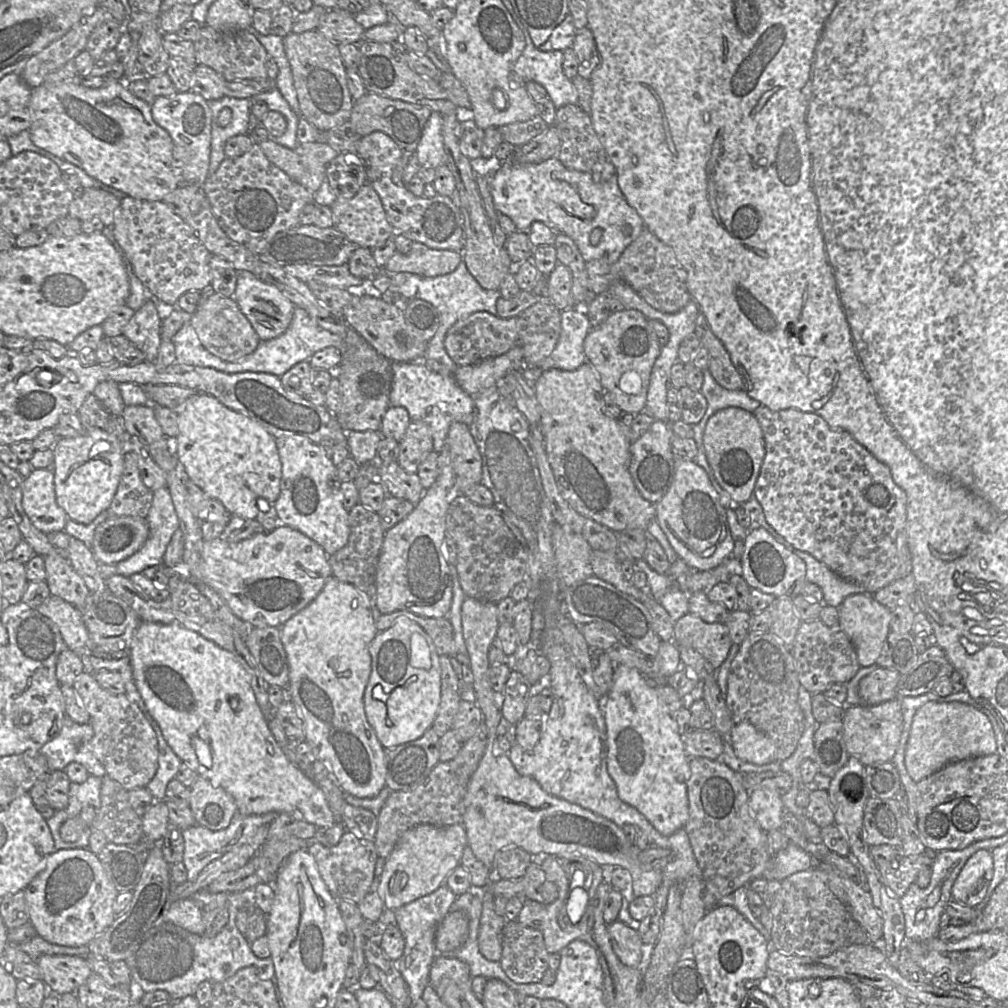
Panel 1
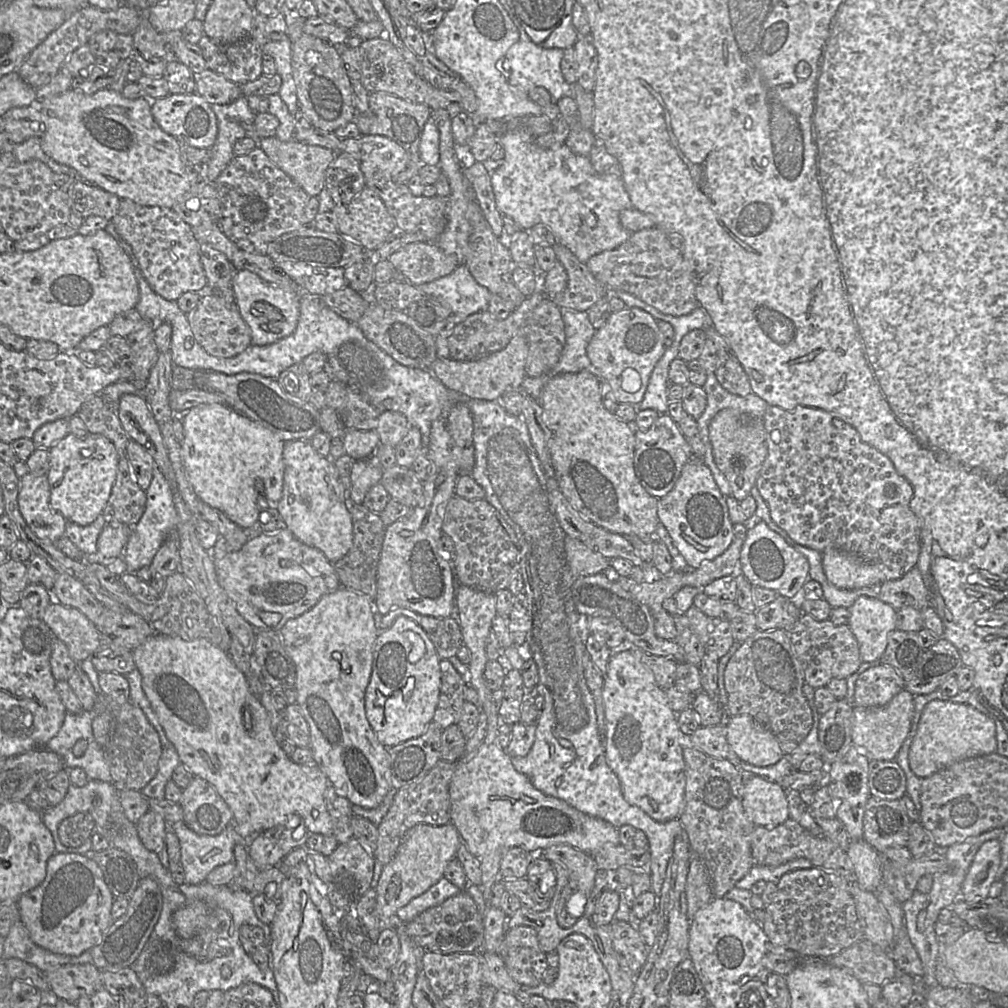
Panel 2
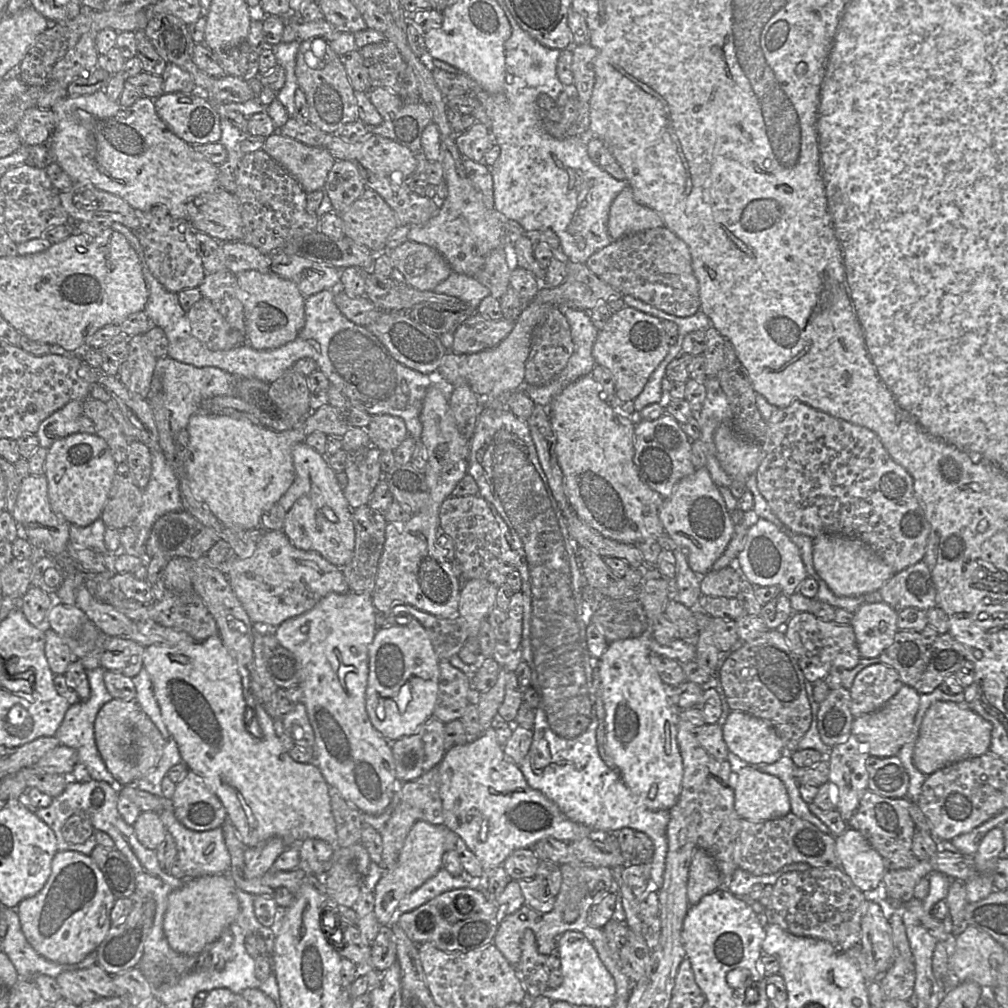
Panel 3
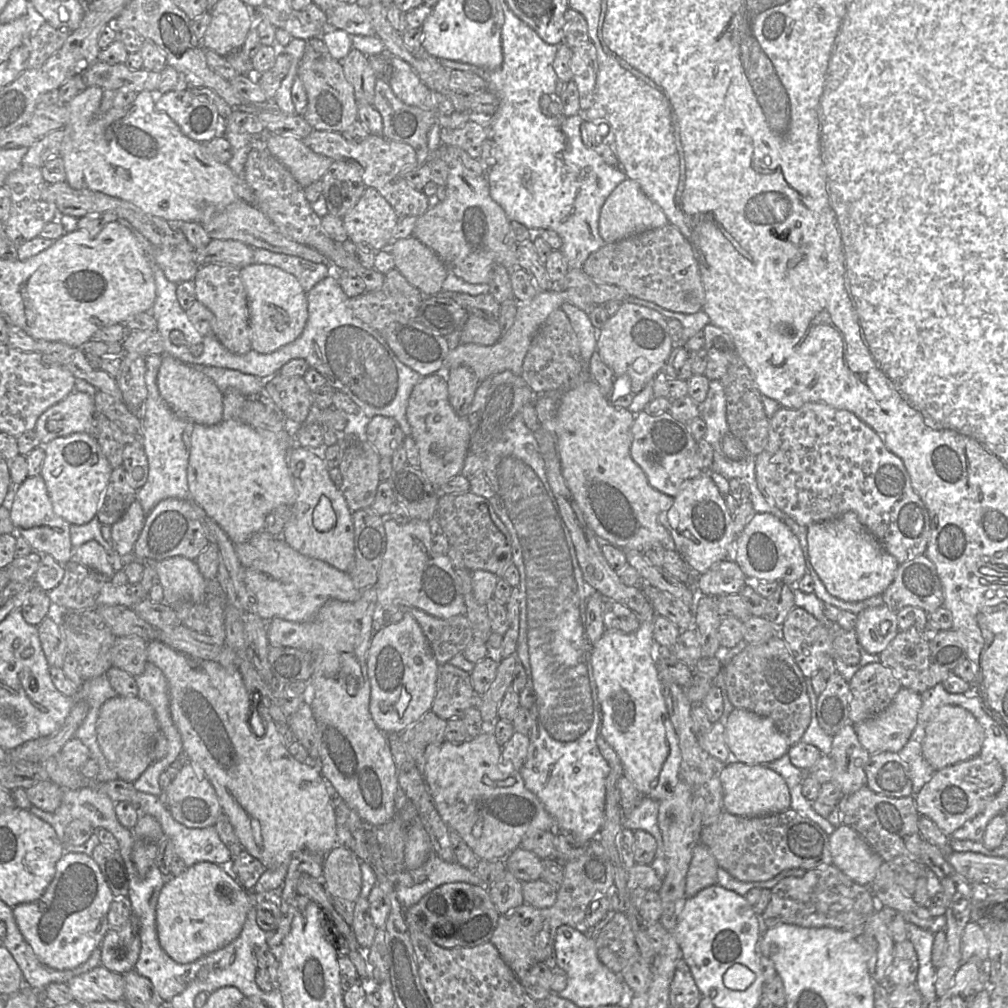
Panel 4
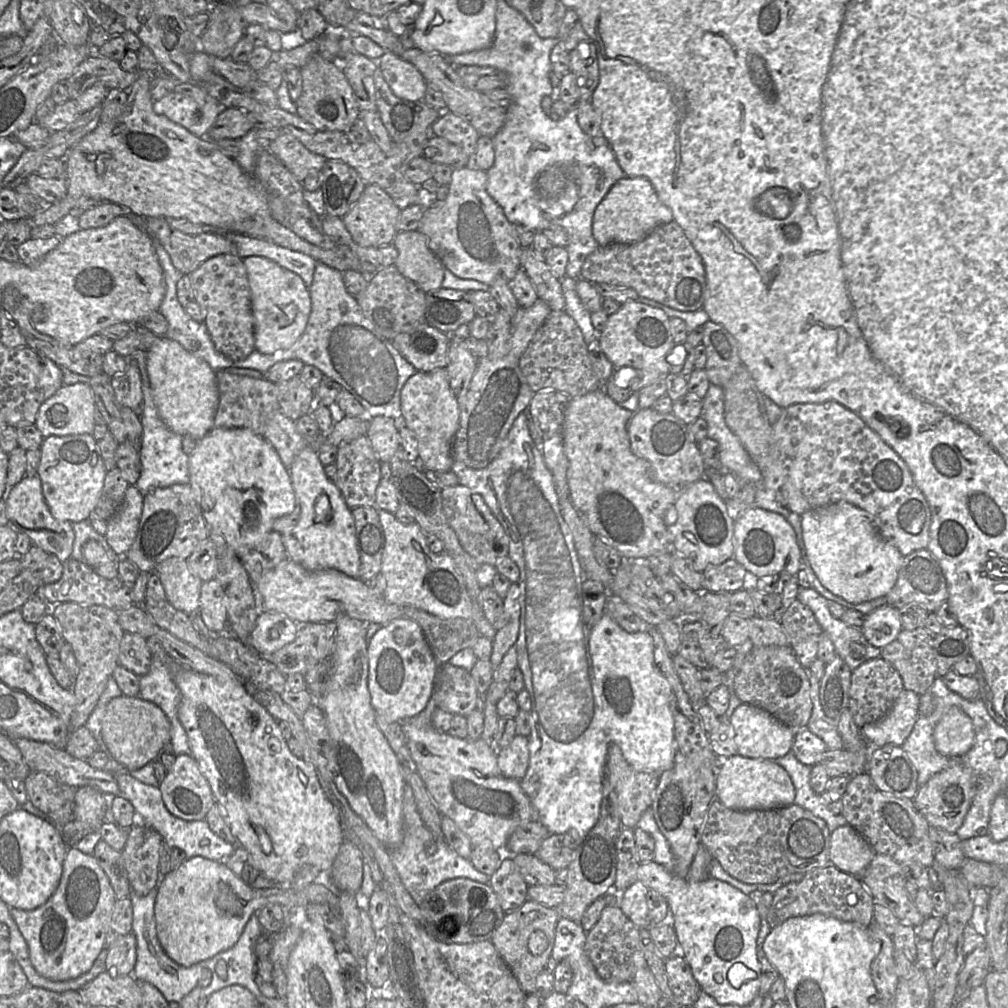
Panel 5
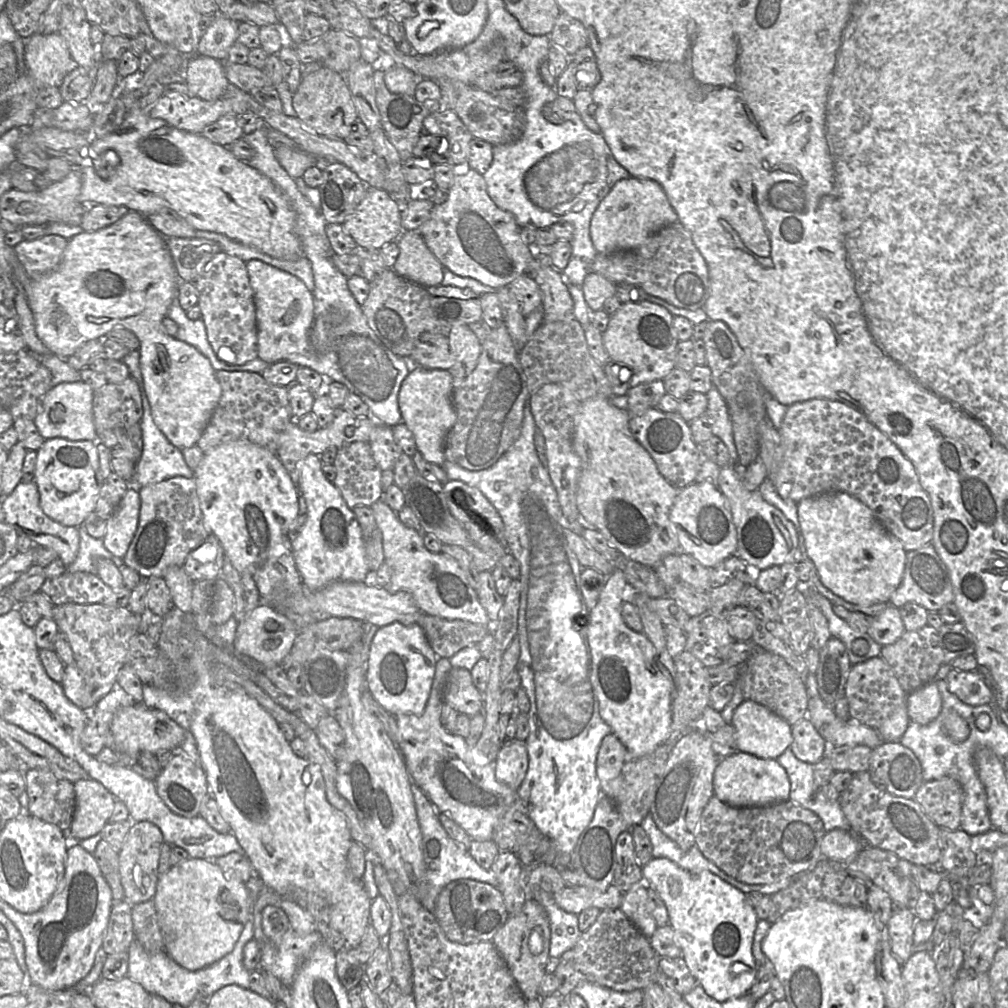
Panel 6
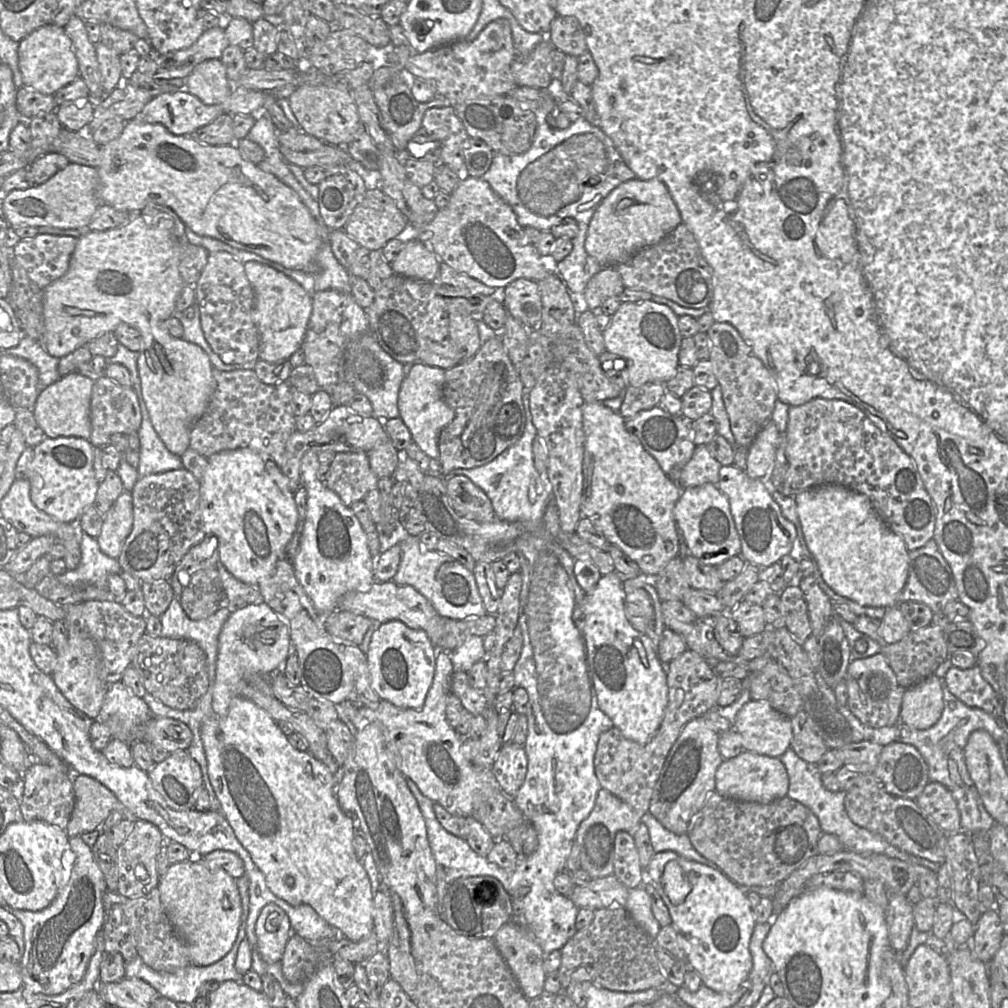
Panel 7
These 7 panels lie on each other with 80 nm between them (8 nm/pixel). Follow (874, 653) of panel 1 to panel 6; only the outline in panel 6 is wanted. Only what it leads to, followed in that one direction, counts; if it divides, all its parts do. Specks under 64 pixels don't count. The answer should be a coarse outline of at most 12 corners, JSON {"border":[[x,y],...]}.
{"border":[[889,605],[867,633],[881,646],[906,631],[899,608]]}

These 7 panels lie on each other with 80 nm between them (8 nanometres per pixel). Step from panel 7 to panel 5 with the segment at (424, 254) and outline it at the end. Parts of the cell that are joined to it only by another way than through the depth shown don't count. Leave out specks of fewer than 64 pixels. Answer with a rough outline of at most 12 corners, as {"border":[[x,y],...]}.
{"border":[[418,230],[392,244],[395,266],[425,293],[442,287],[445,267]]}

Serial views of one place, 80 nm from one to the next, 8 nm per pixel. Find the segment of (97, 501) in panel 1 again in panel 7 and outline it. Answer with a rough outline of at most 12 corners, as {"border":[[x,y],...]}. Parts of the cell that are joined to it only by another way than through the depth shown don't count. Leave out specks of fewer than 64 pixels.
{"border":[[46,437],[28,469],[33,504],[78,522],[99,486],[93,445]]}

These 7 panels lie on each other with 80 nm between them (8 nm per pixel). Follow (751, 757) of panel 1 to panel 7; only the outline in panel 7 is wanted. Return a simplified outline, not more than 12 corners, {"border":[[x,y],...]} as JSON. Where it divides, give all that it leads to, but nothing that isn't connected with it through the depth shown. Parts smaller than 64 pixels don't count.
{"border":[[749,700],[734,729],[745,751],[779,758],[792,741],[788,716]]}

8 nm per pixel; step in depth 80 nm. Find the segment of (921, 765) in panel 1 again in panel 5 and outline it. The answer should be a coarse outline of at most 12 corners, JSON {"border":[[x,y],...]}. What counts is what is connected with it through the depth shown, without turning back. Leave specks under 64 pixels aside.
{"border":[[949,707],[933,731],[936,750],[961,757],[974,745],[972,719]]}

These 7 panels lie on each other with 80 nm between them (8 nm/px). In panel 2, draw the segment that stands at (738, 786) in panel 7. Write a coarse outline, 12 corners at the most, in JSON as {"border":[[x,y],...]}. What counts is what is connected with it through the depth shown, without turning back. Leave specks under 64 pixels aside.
{"border":[[742,772],[742,805],[755,826],[789,818],[786,790]]}

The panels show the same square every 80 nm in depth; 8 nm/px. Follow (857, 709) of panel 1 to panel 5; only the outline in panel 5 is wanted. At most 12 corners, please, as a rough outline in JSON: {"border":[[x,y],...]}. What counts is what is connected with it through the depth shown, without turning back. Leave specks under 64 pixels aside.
{"border":[[903,689],[883,718],[860,728],[871,749],[903,745],[920,696]]}

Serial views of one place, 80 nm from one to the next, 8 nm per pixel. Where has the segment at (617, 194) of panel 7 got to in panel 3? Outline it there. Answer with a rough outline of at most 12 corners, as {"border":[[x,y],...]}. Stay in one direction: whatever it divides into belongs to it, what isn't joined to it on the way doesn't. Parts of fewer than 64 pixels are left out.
{"border":[[630,185],[610,206],[614,240],[663,226],[658,212],[634,199]]}

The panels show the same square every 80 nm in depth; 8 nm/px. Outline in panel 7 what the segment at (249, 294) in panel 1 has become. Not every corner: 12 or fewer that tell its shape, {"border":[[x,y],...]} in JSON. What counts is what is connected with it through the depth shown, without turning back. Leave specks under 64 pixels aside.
{"border":[[255,261],[259,359],[288,360],[302,346],[312,295]]}

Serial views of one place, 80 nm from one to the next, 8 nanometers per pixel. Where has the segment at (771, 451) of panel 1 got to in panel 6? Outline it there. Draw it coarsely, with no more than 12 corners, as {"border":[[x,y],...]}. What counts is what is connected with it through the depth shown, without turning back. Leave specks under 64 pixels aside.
{"border":[[837,400],[788,406],[773,482],[845,492],[906,552],[932,544],[913,463]]}

